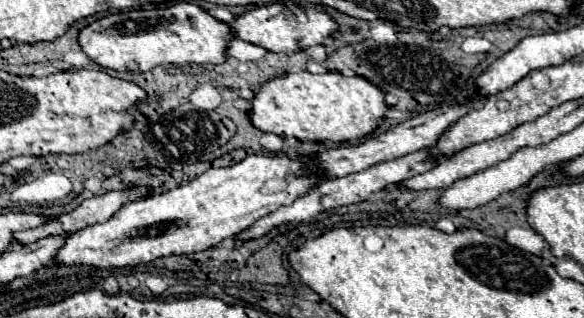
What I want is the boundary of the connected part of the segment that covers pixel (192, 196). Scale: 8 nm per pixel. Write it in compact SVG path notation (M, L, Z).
M253 153L241 163L217 169L211 167L187 185L133 201L125 205L117 217L67 235L69 241L61 247L55 261L59 265L93 265L109 269L141 265L167 255L199 253L217 247L225 239L237 237L257 219L283 205L291 205L325 179L325 171L311 155L297 155L291 159L287 155Z

